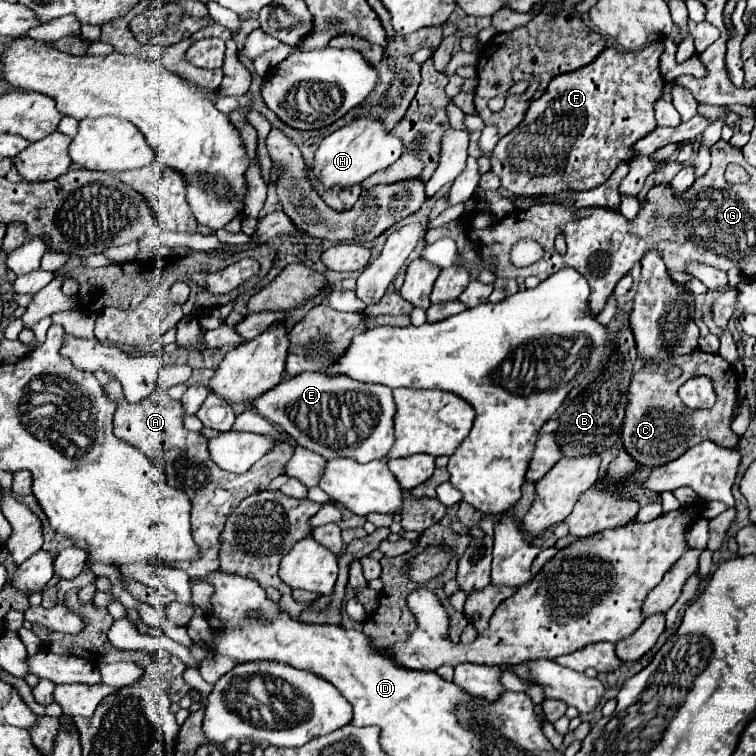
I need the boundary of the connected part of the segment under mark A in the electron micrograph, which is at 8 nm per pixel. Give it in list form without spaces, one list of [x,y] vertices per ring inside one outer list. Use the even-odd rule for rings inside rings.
[[[111,379],[107,385],[103,385],[105,395],[117,403],[117,411],[113,415],[113,431],[119,439],[131,443],[137,447],[143,455],[151,459],[151,463],[163,471],[169,485],[175,489],[181,489],[189,495],[193,513],[191,513],[191,529],[193,539],[201,549],[201,557],[191,563],[177,563],[177,569],[185,569],[191,577],[203,577],[215,569],[219,569],[219,533],[223,531],[223,525],[231,511],[239,505],[241,499],[245,499],[251,493],[265,491],[269,483],[283,475],[283,469],[287,461],[293,457],[293,447],[287,443],[277,443],[273,451],[265,453],[245,475],[227,473],[221,471],[211,459],[209,459],[209,447],[207,437],[195,431],[185,429],[183,425],[183,407],[179,399],[171,399],[165,389],[155,389],[149,397],[145,397],[139,403],[129,403],[123,397],[121,383],[117,379]]]

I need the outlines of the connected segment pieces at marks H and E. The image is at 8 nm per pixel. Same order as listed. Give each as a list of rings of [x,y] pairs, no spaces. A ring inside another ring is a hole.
[[[355,119],[349,125],[329,133],[321,141],[321,145],[317,147],[317,153],[315,153],[313,173],[323,187],[347,189],[347,187],[353,187],[353,185],[361,185],[365,181],[365,177],[369,177],[375,171],[379,171],[379,169],[391,165],[393,161],[397,161],[401,151],[403,151],[401,139],[391,135],[381,121]]]
[[[305,371],[281,381],[269,393],[265,391],[265,395],[253,399],[251,405],[261,417],[289,433],[301,447],[315,451],[325,459],[353,457],[359,463],[385,459],[395,443],[393,393],[391,387],[381,387],[379,383],[357,383],[345,375]],[[351,433],[355,433],[353,447]]]

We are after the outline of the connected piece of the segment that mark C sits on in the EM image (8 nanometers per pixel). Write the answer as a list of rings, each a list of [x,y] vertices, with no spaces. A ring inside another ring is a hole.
[[[699,349],[699,353],[671,357],[667,363],[653,367],[645,365],[633,379],[631,379],[631,399],[627,405],[627,415],[623,421],[623,443],[629,455],[645,465],[645,467],[659,467],[665,465],[679,455],[683,455],[693,445],[699,445],[705,439],[711,439],[725,447],[737,447],[739,435],[731,431],[731,417],[737,401],[737,371],[727,367],[721,355],[711,355]],[[671,363],[671,365],[667,365]],[[669,367],[681,367],[681,377],[675,381],[667,379]],[[693,375],[707,375],[711,377],[717,393],[717,403],[711,409],[689,409],[681,403],[677,389]]]

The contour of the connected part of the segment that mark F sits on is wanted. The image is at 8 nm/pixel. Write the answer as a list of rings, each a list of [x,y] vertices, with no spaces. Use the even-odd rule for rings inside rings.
[[[663,43],[649,45],[641,51],[617,51],[607,47],[593,63],[589,63],[589,67],[557,75],[549,83],[543,97],[531,103],[519,127],[499,139],[497,147],[493,149],[491,171],[501,179],[501,187],[519,195],[553,195],[567,189],[595,189],[605,183],[615,167],[629,157],[629,147],[657,127],[653,103],[663,91],[663,79],[659,73],[661,53]]]

